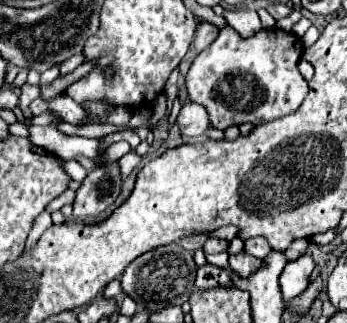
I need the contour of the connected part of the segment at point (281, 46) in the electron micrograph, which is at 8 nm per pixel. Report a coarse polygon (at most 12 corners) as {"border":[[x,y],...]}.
{"border":[[232,27],[194,59],[190,101],[216,129],[298,111],[302,41]]}

